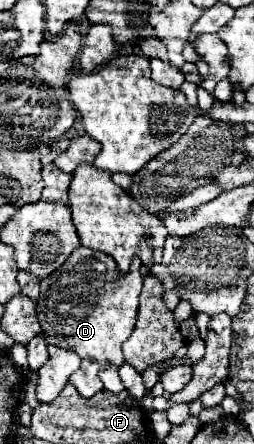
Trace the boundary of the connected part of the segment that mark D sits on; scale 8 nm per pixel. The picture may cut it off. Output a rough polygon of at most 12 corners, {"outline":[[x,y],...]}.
{"outline":[[79,246],[41,280],[47,344],[79,354],[83,398],[123,364],[143,286],[109,254]]}

